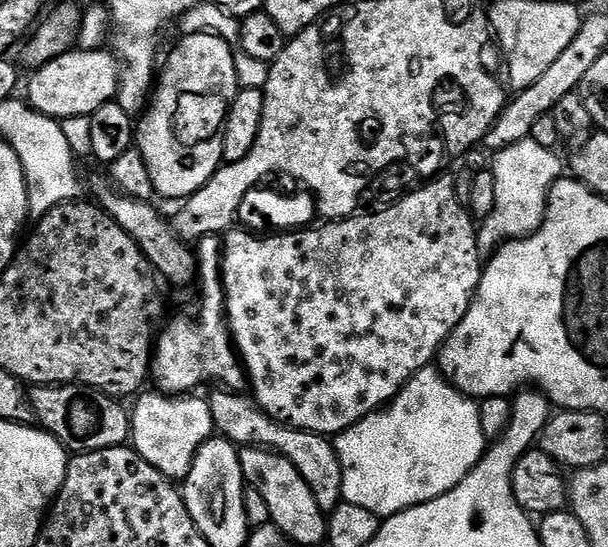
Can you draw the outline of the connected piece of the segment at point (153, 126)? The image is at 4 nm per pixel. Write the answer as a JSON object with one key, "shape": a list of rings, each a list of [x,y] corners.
{"shape":[[[211,32],[186,34],[179,40],[169,52],[164,70],[162,66],[154,93],[136,126],[134,142],[146,160],[146,168],[150,168],[157,195],[187,200],[224,162],[224,122],[241,84],[234,68],[233,43]]]}

